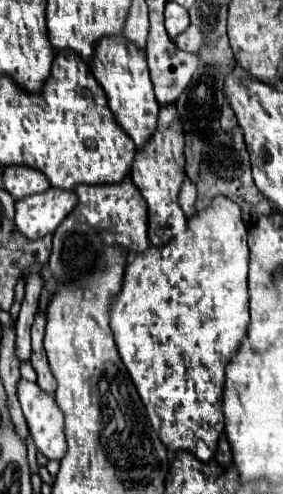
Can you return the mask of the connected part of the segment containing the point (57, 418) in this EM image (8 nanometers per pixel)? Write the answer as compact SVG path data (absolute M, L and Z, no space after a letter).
M21 379L17 385L17 397L23 407L23 415L29 425L35 447L53 461L61 461L67 451L63 435L63 413L55 399L41 391L37 383Z

